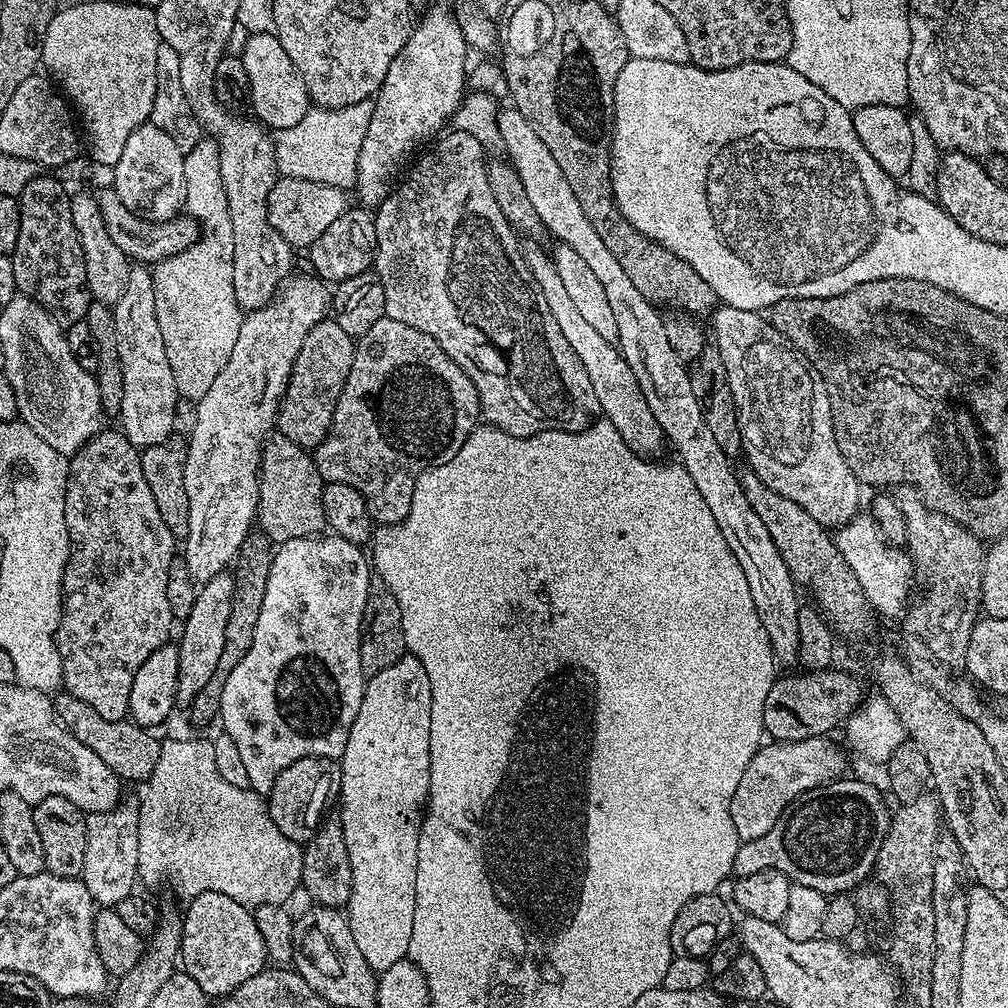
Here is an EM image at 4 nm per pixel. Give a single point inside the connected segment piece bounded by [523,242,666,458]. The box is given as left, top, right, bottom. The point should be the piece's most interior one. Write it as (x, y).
(620, 399)

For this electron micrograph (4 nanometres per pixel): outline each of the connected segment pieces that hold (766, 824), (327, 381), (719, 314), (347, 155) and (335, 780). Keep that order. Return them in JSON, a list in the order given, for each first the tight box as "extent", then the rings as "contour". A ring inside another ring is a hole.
[{"extent":[730,736,845,841],"contour":[[[811,736],[794,742],[781,740],[765,743],[756,751],[730,802],[730,818],[734,818],[734,830],[738,830],[741,841],[762,838],[802,793],[845,775],[844,752],[830,741],[828,736]]]},{"extent":[275,318,355,450],"contour":[[[333,318],[318,322],[318,326],[306,334],[306,342],[302,342],[302,350],[298,350],[298,358],[294,358],[284,397],[280,399],[275,426],[279,435],[309,450],[316,449],[328,437],[336,400],[342,394],[342,386],[350,374],[355,349],[354,337],[346,334],[346,330],[342,330]]]},{"extent":[710,304,862,530],"contour":[[[729,304],[717,307],[710,316],[710,332],[716,335],[714,346],[722,354],[726,378],[734,394],[736,422],[740,425],[740,437],[744,443],[742,452],[745,457],[748,455],[747,467],[763,484],[770,486],[770,490],[782,494],[782,498],[790,498],[790,502],[798,502],[798,506],[802,506],[814,522],[823,524],[829,530],[841,528],[861,511],[862,485],[850,466],[846,466],[842,450],[838,450],[832,403],[824,379],[810,361],[781,332],[777,332],[771,319],[764,317],[763,320],[762,317],[760,312],[738,310]]]},{"extent":[272,100,372,189],"contour":[[[372,100],[354,102],[354,106],[341,108],[309,107],[294,126],[277,128],[272,136],[276,155],[276,171],[280,176],[302,178],[310,182],[322,182],[326,186],[355,189],[358,174],[358,154],[362,150],[362,138],[366,138],[366,126],[370,126]]]},{"extent":[266,756,340,846],"contour":[[[307,756],[290,762],[274,782],[266,797],[268,813],[274,818],[274,826],[286,834],[294,844],[301,846],[313,840],[320,824],[326,818],[324,812],[331,800],[340,794],[340,762],[330,756]]]}]

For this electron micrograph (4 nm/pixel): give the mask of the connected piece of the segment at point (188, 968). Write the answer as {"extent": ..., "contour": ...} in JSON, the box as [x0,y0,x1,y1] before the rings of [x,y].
{"extent":[179,892,269,998],"contour":[[[203,892],[191,897],[187,901],[188,909],[183,909],[184,929],[182,930],[182,942],[180,943],[179,963],[183,971],[198,982],[208,998],[219,998],[228,996],[246,978],[254,978],[254,974],[265,971],[269,963],[266,942],[263,941],[262,933],[258,930],[253,913],[245,905],[238,903],[234,898],[217,892]]]}

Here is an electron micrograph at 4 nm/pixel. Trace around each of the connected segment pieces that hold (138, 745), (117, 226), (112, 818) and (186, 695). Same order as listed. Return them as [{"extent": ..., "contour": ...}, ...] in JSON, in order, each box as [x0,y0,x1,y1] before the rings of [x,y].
[{"extent":[54,691,162,782],"contour":[[[65,691],[55,697],[54,707],[56,717],[68,732],[74,734],[74,738],[78,738],[82,746],[90,746],[90,750],[94,750],[94,754],[98,754],[98,758],[102,758],[102,762],[106,762],[106,766],[110,766],[110,770],[115,776],[119,776],[121,781],[144,782],[155,773],[152,772],[155,768],[157,771],[162,760],[162,744],[152,737],[155,735],[149,729],[140,728],[133,724],[131,719],[106,722],[106,718],[102,718],[98,710],[92,709],[87,702],[82,702]]]},{"extent":[96,186,202,266],"contour":[[[105,186],[101,192],[98,192],[96,201],[102,210],[102,219],[106,221],[106,230],[110,233],[110,239],[132,262],[155,266],[161,260],[177,256],[179,252],[186,250],[200,237],[202,231],[200,221],[187,214],[178,215],[172,220],[147,220],[145,216],[134,214],[123,204],[122,198],[118,198],[116,189],[111,186]]]},{"extent":[82,799,140,906],"contour":[[[121,799],[115,808],[105,812],[89,812],[86,816],[86,862],[82,879],[86,890],[100,906],[115,906],[122,898],[133,895],[137,887],[138,818],[140,805],[135,799]]]},{"extent":[176,570,236,706],"contour":[[[225,570],[214,574],[205,584],[199,585],[194,607],[182,621],[184,628],[178,639],[178,690],[176,703],[180,706],[191,706],[194,698],[206,687],[210,674],[218,666],[218,658],[222,654],[222,646],[226,639],[226,625],[230,618],[230,605],[234,603],[234,586],[236,577],[231,571]]]}]

